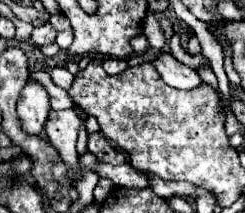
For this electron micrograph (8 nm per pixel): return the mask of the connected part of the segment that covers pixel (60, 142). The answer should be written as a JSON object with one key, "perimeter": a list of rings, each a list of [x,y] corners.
{"perimeter":[[[74,108],[50,112],[50,134],[48,140],[60,152],[62,160],[70,166],[70,178],[76,180],[80,176],[80,164],[76,154],[76,138],[82,126],[82,118],[76,114]]]}

